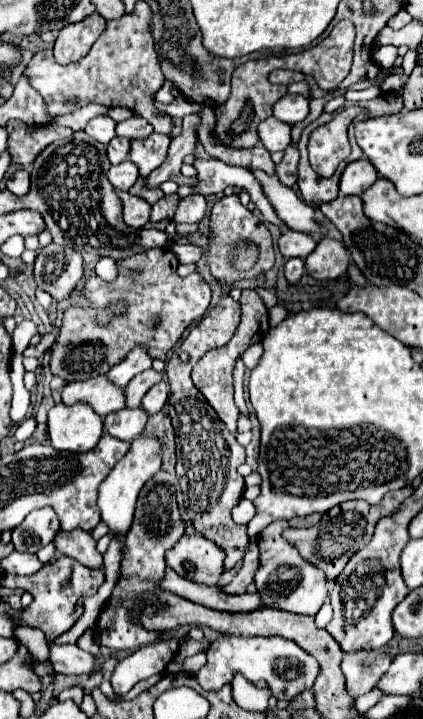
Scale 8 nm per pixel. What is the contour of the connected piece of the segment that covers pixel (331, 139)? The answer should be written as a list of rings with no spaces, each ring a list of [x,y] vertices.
[[[343,108],[329,124],[319,126],[311,136],[309,136],[309,164],[319,172],[319,176],[333,176],[337,170],[339,162],[343,162],[351,148],[347,140],[347,128],[353,122],[357,114],[361,114],[361,108]]]

